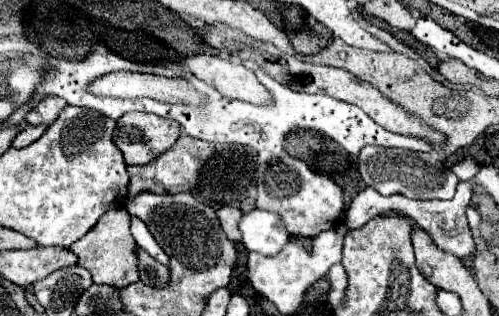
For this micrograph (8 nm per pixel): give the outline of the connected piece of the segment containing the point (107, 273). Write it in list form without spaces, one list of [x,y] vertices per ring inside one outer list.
[[[124,208],[106,212],[86,236],[82,236],[78,242],[70,246],[70,250],[78,256],[78,264],[92,274],[92,280],[96,284],[112,284],[124,288],[138,280],[136,242],[130,234],[130,216]]]

